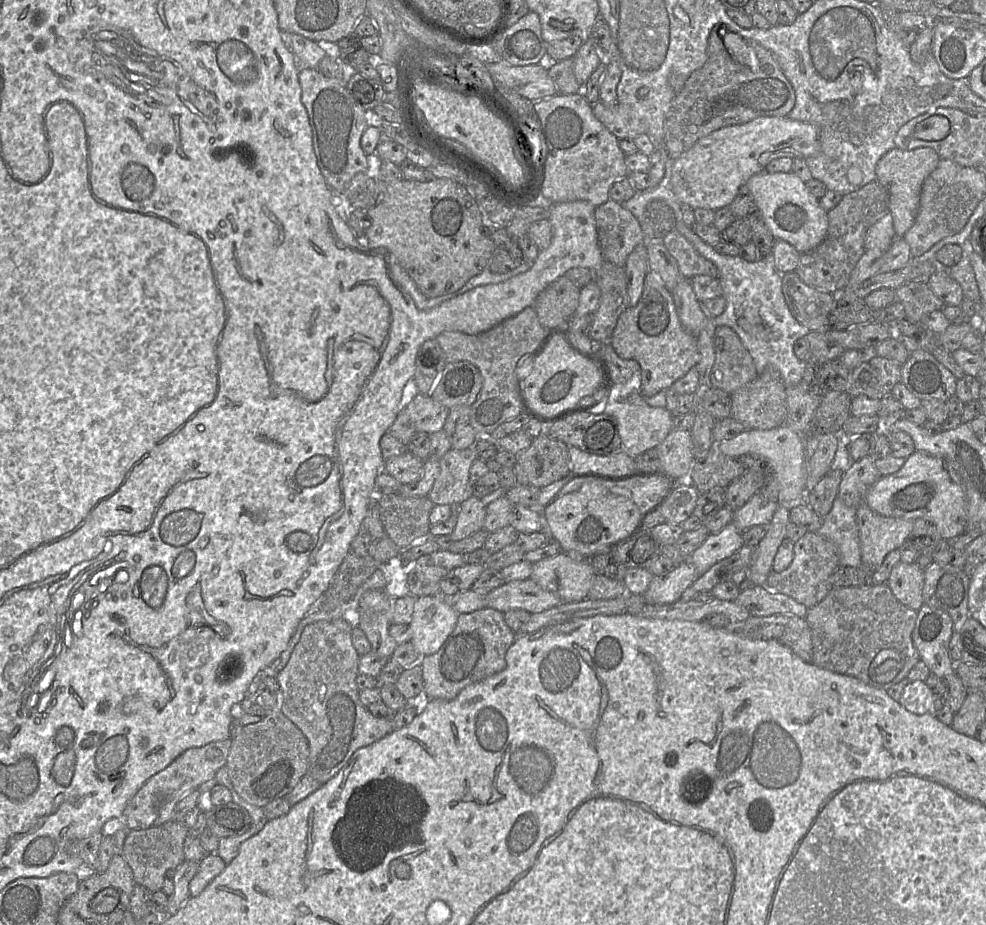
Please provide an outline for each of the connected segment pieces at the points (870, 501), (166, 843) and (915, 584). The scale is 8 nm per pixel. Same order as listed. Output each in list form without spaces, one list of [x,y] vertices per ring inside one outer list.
[[[915,451],[895,473],[880,476],[867,490],[863,500],[873,511],[889,517],[915,520],[923,518],[934,524],[942,539],[952,539],[968,528],[966,495],[949,475],[944,462],[923,451]]]
[[[169,820],[159,826],[127,832],[121,856],[132,870],[135,885],[143,886],[151,893],[162,890],[166,872],[176,870],[185,861],[184,841],[189,830],[181,822]]]
[[[897,563],[886,584],[896,599],[908,608],[918,611],[924,604],[924,570],[916,563]]]

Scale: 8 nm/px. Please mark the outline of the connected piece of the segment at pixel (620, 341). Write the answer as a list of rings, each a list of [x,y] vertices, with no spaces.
[[[651,271],[645,276],[637,305],[628,307],[619,316],[610,343],[620,357],[635,360],[639,364],[644,397],[668,390],[699,362],[696,336],[682,326],[671,292]]]

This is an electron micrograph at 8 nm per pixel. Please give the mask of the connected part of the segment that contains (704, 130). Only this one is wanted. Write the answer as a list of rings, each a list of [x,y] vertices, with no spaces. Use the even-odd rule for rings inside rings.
[[[723,24],[715,25],[712,28],[708,40],[706,63],[690,75],[683,89],[676,94],[672,101],[664,123],[665,149],[667,156],[672,160],[679,158],[699,139],[714,131],[727,126],[744,124],[757,117],[785,117],[795,105],[795,91],[774,54],[756,41],[751,40],[750,46],[754,49],[758,65],[758,69],[753,71],[750,67],[736,62],[728,53],[724,44],[724,36],[728,31]]]

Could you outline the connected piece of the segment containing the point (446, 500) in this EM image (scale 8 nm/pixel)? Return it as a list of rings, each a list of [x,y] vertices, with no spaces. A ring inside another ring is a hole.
[[[474,447],[450,449],[440,459],[439,473],[427,497],[434,505],[461,504],[472,496],[470,468],[477,459]]]

